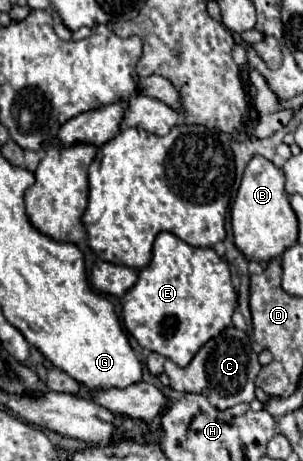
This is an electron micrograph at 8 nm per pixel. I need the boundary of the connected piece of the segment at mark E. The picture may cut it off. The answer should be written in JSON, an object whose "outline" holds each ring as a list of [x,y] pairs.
{"outline":[[[160,233],[154,241],[152,261],[138,271],[138,281],[122,297],[122,321],[126,331],[140,343],[140,347],[172,359],[176,365],[186,367],[196,351],[214,335],[230,325],[236,309],[236,291],[230,281],[228,263],[214,253],[214,249],[192,247],[172,233]]]}

